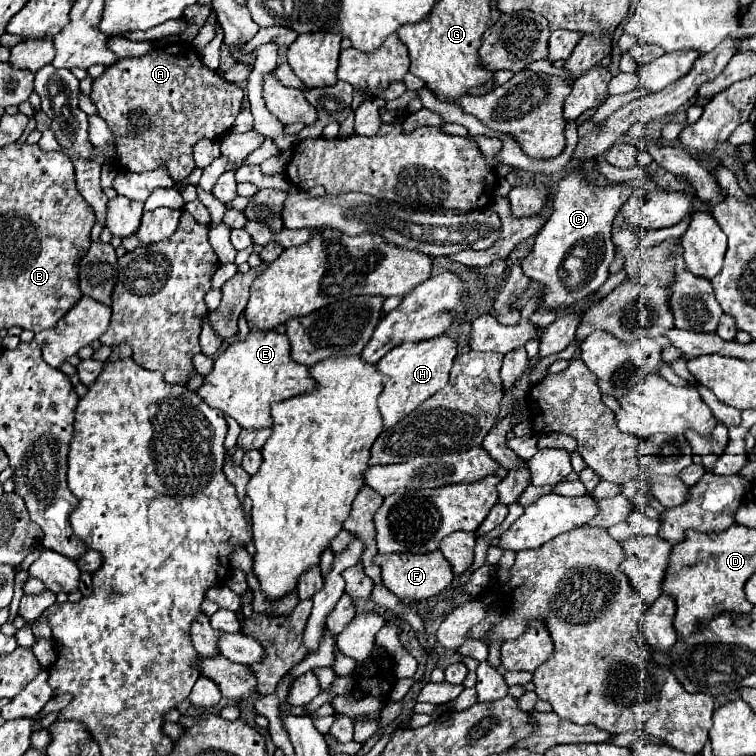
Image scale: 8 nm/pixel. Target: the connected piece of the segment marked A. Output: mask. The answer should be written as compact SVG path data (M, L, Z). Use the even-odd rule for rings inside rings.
M178 41L164 47L156 47L144 57L122 59L106 67L106 71L98 79L94 79L90 99L116 137L118 159L122 167L134 173L144 173L166 163L172 171L172 177L176 181L182 181L194 171L194 145L200 139L220 139L232 129L234 119L242 109L244 91L238 85L224 81L216 71L208 69L190 43Z

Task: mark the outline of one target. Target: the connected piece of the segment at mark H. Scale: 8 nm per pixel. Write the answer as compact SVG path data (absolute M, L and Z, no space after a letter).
M440 335L436 339L428 339L428 341L420 341L420 343L402 343L396 349L388 351L376 363L376 367L380 367L382 373L388 377L384 389L378 397L378 409L384 419L384 429L390 429L396 423L400 423L402 417L410 415L422 401L426 401L436 391L446 387L454 357L456 357L454 339L448 335Z

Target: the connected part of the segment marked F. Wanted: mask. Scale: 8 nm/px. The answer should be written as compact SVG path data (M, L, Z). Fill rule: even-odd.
M440 551L426 553L426 555L410 555L410 553L382 555L382 553L378 553L374 557L374 563L382 569L384 585L402 601L420 603L420 601L444 591L454 579L454 573L452 573L450 565L446 563L446 557Z

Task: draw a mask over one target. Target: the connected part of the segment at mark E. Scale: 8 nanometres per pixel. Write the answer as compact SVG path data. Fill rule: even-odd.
M250 329L246 341L230 343L228 349L214 359L214 371L204 377L204 385L198 395L210 407L220 409L236 419L242 429L264 429L272 425L272 403L286 401L294 395L312 393L314 385L316 381L310 375L310 367L292 359L290 341L286 335L276 331L260 333Z

